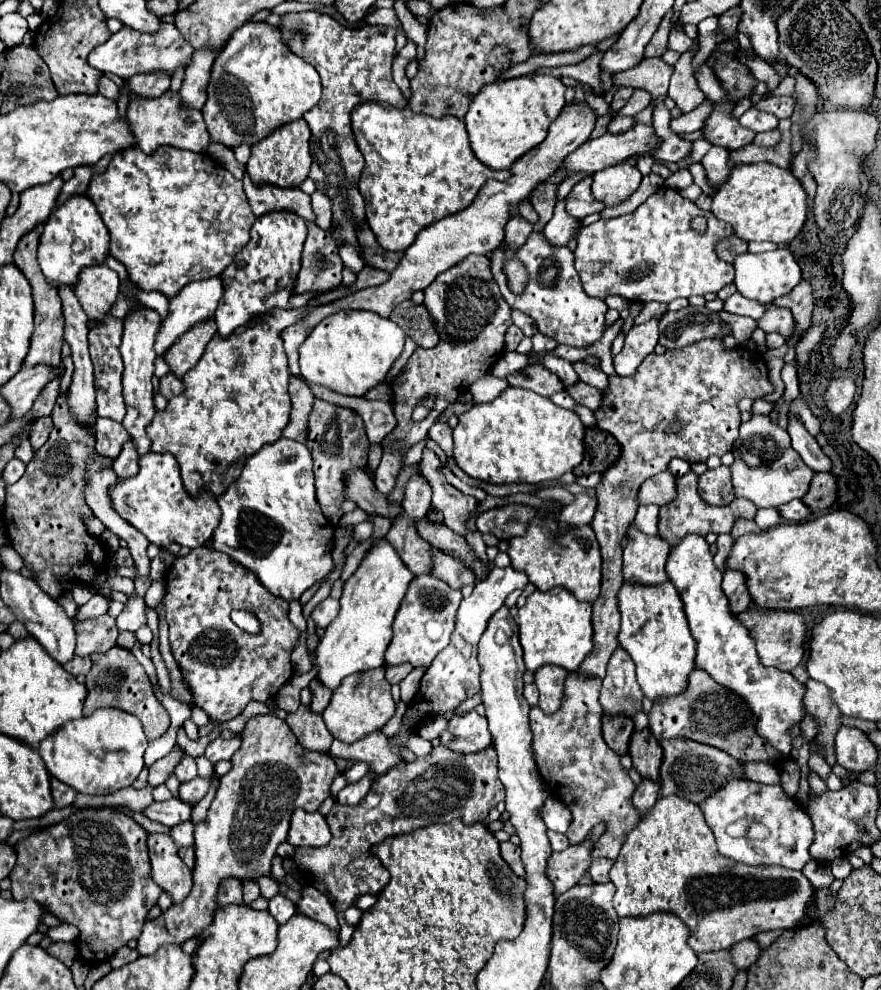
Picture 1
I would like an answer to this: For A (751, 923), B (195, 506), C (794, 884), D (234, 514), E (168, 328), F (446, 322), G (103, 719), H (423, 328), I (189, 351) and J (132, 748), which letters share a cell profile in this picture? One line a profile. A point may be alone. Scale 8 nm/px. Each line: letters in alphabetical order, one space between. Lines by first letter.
A C
B
D
E
F
G J
H
I

